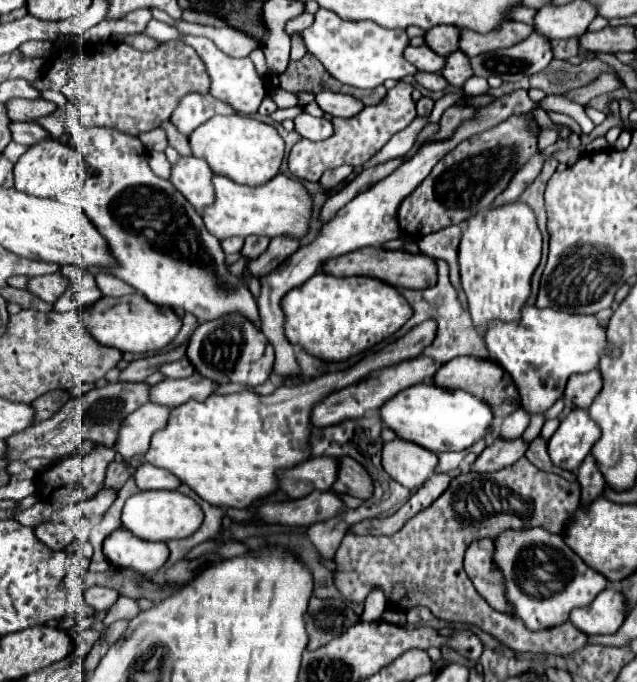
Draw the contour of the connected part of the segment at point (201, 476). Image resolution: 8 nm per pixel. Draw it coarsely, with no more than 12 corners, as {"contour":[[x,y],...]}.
{"contour":[[426,320],[356,366],[174,408],[144,460],[240,510],[310,458],[314,404],[420,356]]}

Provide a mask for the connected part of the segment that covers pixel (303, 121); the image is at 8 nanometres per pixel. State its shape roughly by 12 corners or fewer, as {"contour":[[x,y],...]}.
{"contour":[[302,112],[296,132],[308,140],[326,140],[334,126],[326,118]]}

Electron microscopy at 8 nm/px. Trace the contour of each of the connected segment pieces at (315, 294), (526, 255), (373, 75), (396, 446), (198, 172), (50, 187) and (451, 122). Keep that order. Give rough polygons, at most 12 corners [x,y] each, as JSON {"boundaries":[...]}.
{"boundaries":[[[314,274],[282,300],[286,338],[342,362],[412,306],[366,276]],[[520,202],[466,220],[472,324],[516,322],[542,234]],[[320,8],[302,36],[336,80],[376,88],[418,72],[406,30]],[[406,440],[386,442],[382,466],[406,488],[422,486],[438,456]],[[190,156],[172,166],[170,182],[204,212],[214,200],[212,170]],[[58,140],[34,144],[14,186],[38,198],[80,190],[82,156]],[[450,106],[440,120],[440,132],[430,140],[450,138],[474,116],[472,106]]]}

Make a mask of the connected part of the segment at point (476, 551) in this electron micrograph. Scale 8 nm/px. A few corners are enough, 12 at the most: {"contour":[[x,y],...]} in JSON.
{"contour":[[492,538],[476,540],[464,556],[464,570],[476,592],[506,612],[502,576],[490,568]]}

